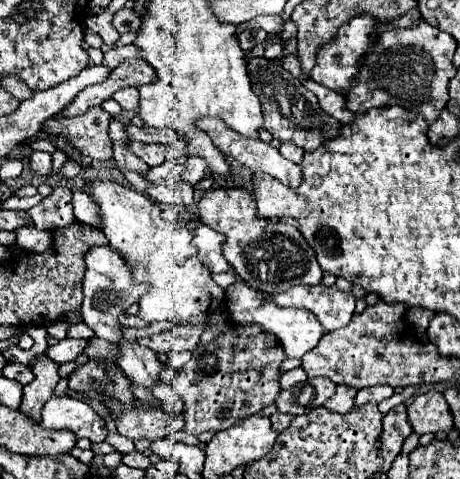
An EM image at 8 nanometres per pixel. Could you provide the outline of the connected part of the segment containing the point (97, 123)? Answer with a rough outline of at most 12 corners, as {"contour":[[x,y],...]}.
{"contour":[[100,106],[82,116],[48,120],[42,130],[66,136],[94,160],[112,158],[110,114]]}

